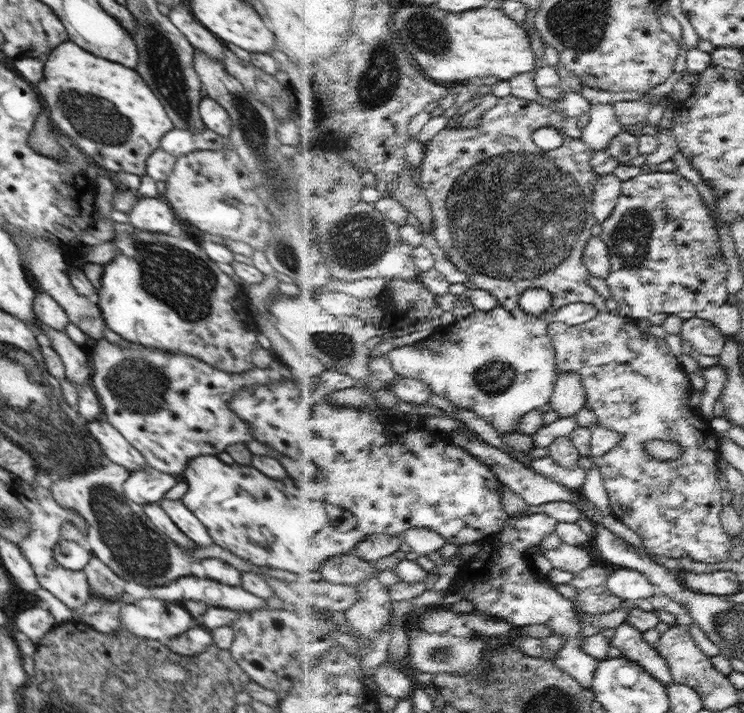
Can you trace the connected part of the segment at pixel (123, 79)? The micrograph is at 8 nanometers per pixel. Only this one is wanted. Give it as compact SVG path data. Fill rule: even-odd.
M68 40L60 46L55 46L50 52L50 56L44 62L43 79L36 83L36 90L52 125L68 137L69 141L93 163L112 174L130 172L142 177L147 174L148 157L159 148L163 136L173 129L173 122L164 105L144 81L138 72L104 58L96 58Z

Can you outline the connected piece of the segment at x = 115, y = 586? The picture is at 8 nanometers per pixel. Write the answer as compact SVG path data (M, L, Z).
M91 553L91 558L83 572L87 576L92 595L103 597L110 603L120 601L118 596L124 594L126 582L110 570L106 564L103 564L96 554Z

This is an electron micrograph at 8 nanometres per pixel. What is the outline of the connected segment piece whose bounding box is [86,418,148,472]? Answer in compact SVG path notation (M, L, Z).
M100 418L88 422L86 426L90 436L98 442L100 450L104 452L106 459L128 469L128 471L138 471L146 469L147 463L144 456L133 448L122 434L113 428L112 425Z

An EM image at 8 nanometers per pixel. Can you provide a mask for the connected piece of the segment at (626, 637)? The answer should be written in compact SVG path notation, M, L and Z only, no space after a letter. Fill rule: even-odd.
M626 622L616 629L613 644L622 653L640 663L646 670L657 676L666 686L675 682L674 673L668 659L656 645L648 644L644 633L632 623Z

